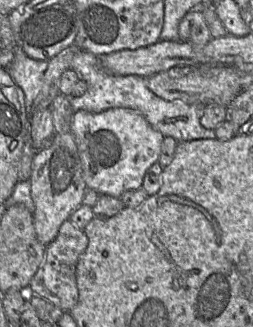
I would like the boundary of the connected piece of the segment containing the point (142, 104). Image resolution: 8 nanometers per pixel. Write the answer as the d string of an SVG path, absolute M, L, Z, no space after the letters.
M78 50L75 53L70 69L76 72L79 79L85 81L87 85L83 95L69 98L73 111L100 113L112 108L130 108L141 113L152 128L164 137L172 137L177 142L216 138L213 129L204 128L200 123L206 108L204 105L164 100L147 88L144 77L114 75L103 67L100 57L84 50Z

